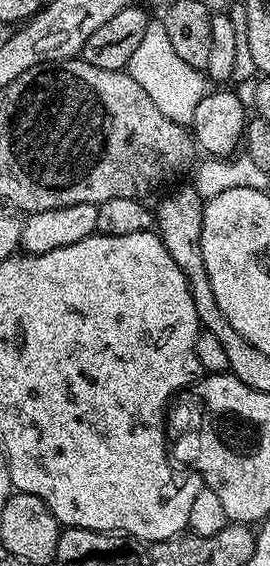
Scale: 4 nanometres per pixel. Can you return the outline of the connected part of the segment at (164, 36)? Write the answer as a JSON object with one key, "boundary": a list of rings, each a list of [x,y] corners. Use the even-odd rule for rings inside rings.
{"boundary":[[[152,20],[145,29],[139,47],[127,62],[126,72],[148,93],[156,108],[170,120],[188,126],[195,116],[196,107],[207,93],[208,84],[205,75],[180,59],[173,51],[168,32],[160,20]]]}

